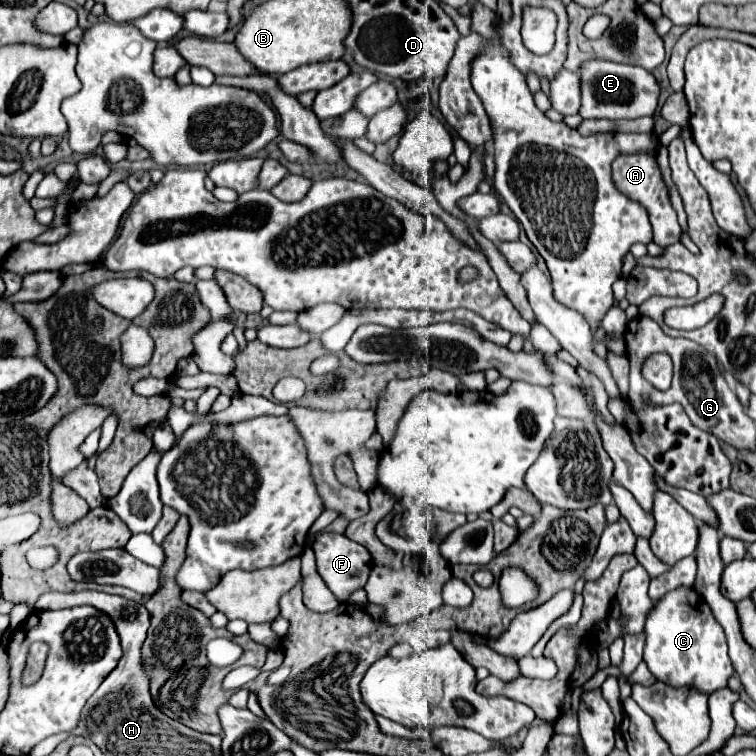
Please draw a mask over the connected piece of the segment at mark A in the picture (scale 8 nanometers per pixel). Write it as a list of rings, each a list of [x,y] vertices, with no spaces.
[[[645,152],[617,157],[611,163],[611,175],[613,175],[615,187],[625,197],[629,197],[631,201],[641,203],[647,209],[649,219],[651,219],[651,225],[653,225],[653,243],[657,243],[661,247],[667,247],[671,243],[677,243],[679,237],[681,237],[681,227],[677,223],[677,213],[675,213],[673,205],[671,205],[669,189],[667,189],[667,185],[663,181],[663,175],[661,175],[661,169],[659,169],[657,159]]]

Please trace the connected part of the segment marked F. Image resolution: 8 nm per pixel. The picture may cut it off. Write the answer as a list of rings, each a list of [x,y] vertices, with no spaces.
[[[321,531],[319,535],[315,535],[315,543],[311,547],[315,551],[317,571],[325,581],[325,585],[331,589],[331,593],[339,599],[339,603],[347,603],[347,597],[351,597],[355,589],[365,587],[371,573],[371,553],[367,547],[347,539],[345,535],[327,533],[327,531]]]

